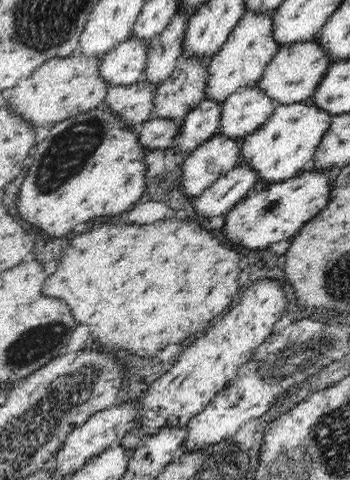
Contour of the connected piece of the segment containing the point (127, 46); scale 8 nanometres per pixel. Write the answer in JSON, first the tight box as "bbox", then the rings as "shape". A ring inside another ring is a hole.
{"bbox":[99,35,149,86],"shape":[[[131,35],[100,58],[99,71],[111,86],[132,85],[144,78],[149,41]]]}

